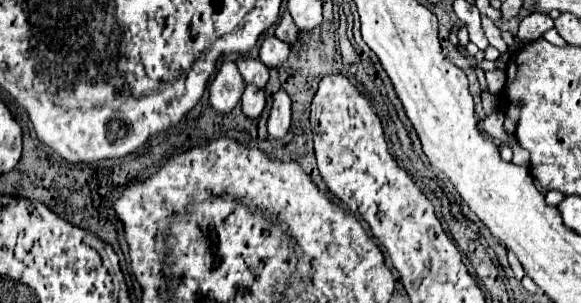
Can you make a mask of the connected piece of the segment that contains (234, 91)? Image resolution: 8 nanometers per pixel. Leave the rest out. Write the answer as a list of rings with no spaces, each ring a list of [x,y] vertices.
[[[224,58],[220,62],[220,68],[208,86],[208,92],[210,104],[218,112],[230,112],[240,102],[240,96],[244,92],[244,80],[234,60]]]

